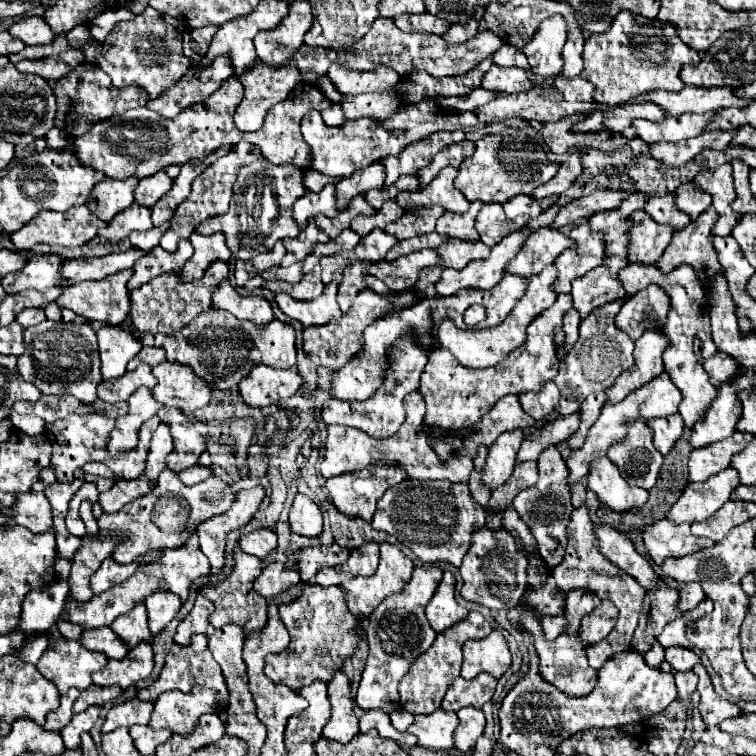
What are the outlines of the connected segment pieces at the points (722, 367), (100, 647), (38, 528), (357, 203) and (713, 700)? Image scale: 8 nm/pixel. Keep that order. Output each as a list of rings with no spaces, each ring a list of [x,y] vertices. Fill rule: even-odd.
[[[717,351],[713,357],[703,361],[703,367],[709,373],[713,383],[723,383],[723,381],[727,381],[727,379],[731,379],[735,375],[737,361],[733,357],[729,357],[727,353]]]
[[[91,629],[89,633],[81,633],[81,645],[89,651],[105,653],[107,659],[123,659],[127,655],[125,645],[117,641],[117,635],[111,629]]]
[[[15,493],[15,523],[33,531],[33,533],[47,533],[53,527],[51,521],[51,503],[47,501],[45,493]]]
[[[363,195],[357,197],[357,199],[353,199],[347,211],[349,211],[353,217],[357,217],[357,215],[373,215],[373,213],[375,213],[375,209],[365,201]]]
[[[701,663],[695,665],[693,671],[699,675],[699,685],[697,685],[697,691],[701,695],[699,711],[701,711],[701,717],[703,717],[705,725],[709,725],[709,727],[719,725],[723,719],[737,717],[737,715],[743,713],[735,703],[731,703],[727,699],[721,699],[715,693],[715,689],[711,685],[711,679],[709,679],[709,675],[707,675],[707,671],[705,671],[705,667]]]

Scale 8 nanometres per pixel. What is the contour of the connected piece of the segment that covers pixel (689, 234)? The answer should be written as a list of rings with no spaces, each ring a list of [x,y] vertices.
[[[709,207],[701,217],[697,217],[697,221],[691,221],[681,233],[675,233],[673,235],[673,241],[669,243],[669,247],[665,249],[665,253],[655,261],[655,267],[667,275],[671,273],[673,269],[681,267],[681,265],[691,265],[699,277],[699,281],[703,283],[705,287],[705,293],[707,293],[707,301],[711,305],[711,291],[713,291],[713,279],[715,275],[723,273],[723,267],[717,259],[717,253],[713,253],[713,245],[709,245],[709,237],[713,237],[711,233],[711,227],[713,227],[713,221],[717,221],[717,213],[713,213],[713,207]]]

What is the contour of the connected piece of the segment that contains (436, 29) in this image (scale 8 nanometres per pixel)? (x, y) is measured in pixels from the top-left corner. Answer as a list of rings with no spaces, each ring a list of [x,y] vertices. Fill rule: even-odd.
[[[431,13],[399,15],[399,17],[395,17],[395,25],[405,33],[431,33],[431,35],[439,35],[439,37],[449,29],[447,21],[437,19]]]

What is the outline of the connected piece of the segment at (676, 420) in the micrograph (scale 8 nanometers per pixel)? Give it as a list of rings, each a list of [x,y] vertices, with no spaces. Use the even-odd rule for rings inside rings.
[[[679,413],[661,419],[649,419],[647,425],[653,429],[653,443],[661,455],[667,455],[683,433],[683,421]]]

